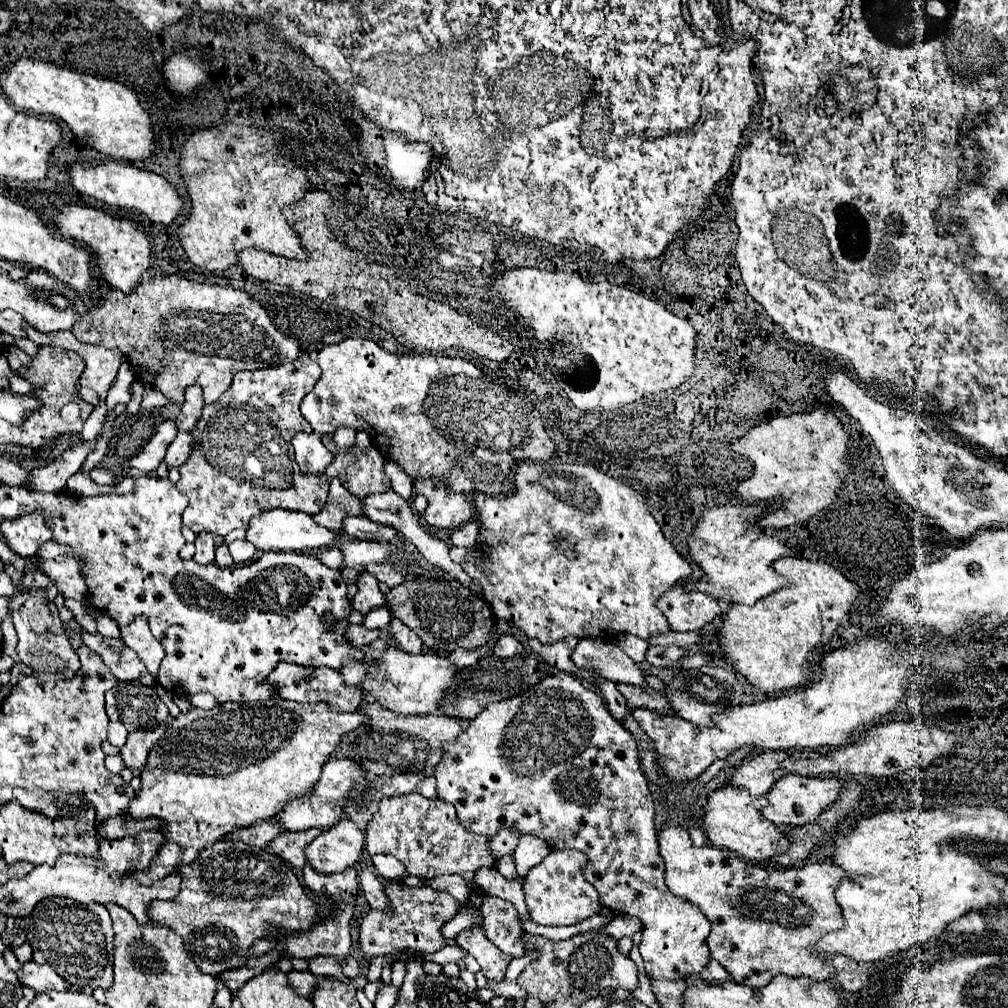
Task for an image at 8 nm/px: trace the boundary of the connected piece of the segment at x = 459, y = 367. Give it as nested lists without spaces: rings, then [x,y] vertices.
[[[347,338],[337,344],[325,346],[319,352],[319,356],[317,356],[317,364],[321,366],[323,374],[321,374],[319,382],[315,384],[315,388],[309,392],[309,396],[305,396],[305,400],[301,404],[301,412],[303,412],[305,420],[315,430],[323,430],[319,434],[333,434],[339,426],[353,428],[355,432],[367,432],[369,438],[373,436],[371,442],[379,448],[379,452],[385,454],[385,456],[389,456],[389,460],[395,462],[411,478],[411,482],[415,482],[419,476],[421,478],[441,478],[441,480],[447,482],[447,486],[451,488],[451,492],[463,492],[463,494],[483,492],[483,494],[489,494],[489,496],[497,496],[497,494],[509,492],[509,488],[511,488],[509,474],[511,474],[511,466],[513,464],[517,464],[519,460],[531,460],[531,462],[549,460],[555,454],[555,444],[547,436],[543,424],[529,424],[531,410],[537,412],[537,408],[533,406],[533,402],[525,400],[525,396],[521,396],[521,386],[507,386],[507,360],[505,362],[489,362],[485,358],[479,358],[477,362],[473,362],[473,360],[447,358],[447,356],[437,356],[437,354],[427,354],[427,356],[425,354],[417,354],[417,356],[395,354],[383,350],[381,346],[377,346],[372,340]]]

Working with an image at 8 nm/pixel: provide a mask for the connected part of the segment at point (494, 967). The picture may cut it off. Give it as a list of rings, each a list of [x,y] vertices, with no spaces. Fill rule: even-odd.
[[[473,926],[469,930],[463,930],[457,934],[457,944],[467,950],[481,966],[481,972],[485,974],[485,978],[493,978],[493,980],[503,980],[505,978],[505,970],[509,966],[509,962],[513,960],[513,956],[503,954],[487,936],[483,926]]]

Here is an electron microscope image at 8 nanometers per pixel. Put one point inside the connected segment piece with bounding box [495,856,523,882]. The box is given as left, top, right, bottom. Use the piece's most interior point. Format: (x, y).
(506, 865)

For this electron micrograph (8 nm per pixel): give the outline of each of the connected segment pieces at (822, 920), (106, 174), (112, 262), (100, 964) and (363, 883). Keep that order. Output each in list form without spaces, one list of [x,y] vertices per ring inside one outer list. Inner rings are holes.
[[[675,822],[663,826],[659,852],[667,866],[669,890],[703,910],[711,922],[709,952],[735,982],[761,988],[777,974],[807,976],[817,982],[833,976],[833,966],[819,954],[811,954],[809,946],[845,924],[835,902],[835,888],[845,876],[841,868],[833,864],[805,864],[803,868],[767,872],[729,850],[715,846],[695,848],[689,832]]]
[[[77,160],[69,164],[69,178],[71,178],[71,186],[77,192],[87,194],[95,200],[101,200],[109,206],[135,208],[143,216],[147,216],[151,222],[157,222],[157,224],[171,224],[179,216],[179,212],[185,208],[183,198],[171,188],[171,184],[163,176],[157,176],[147,170],[139,170],[127,162],[107,160],[99,164],[89,164],[89,162]]]
[[[63,206],[55,216],[55,226],[59,234],[67,240],[75,240],[89,248],[95,254],[95,262],[101,270],[101,278],[109,284],[119,288],[121,292],[129,292],[141,274],[149,270],[151,264],[151,246],[149,236],[141,232],[133,220],[119,220],[103,214],[103,210],[87,208],[87,206]]]
[[[47,898],[27,916],[27,940],[33,948],[33,960],[37,964],[49,962],[51,968],[73,986],[91,986],[91,988],[111,988],[113,984],[113,930],[111,918],[103,904],[81,906],[69,898]]]
[[[363,868],[359,872],[359,886],[371,908],[381,908],[381,910],[389,908],[389,898],[385,896],[385,888],[371,870]]]

